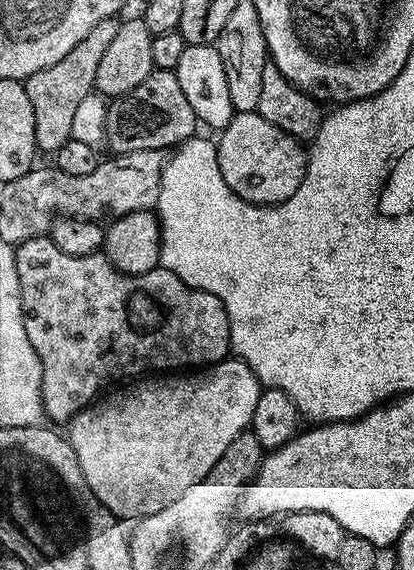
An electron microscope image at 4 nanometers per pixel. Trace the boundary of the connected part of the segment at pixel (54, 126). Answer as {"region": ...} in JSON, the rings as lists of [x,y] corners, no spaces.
{"region":[[[104,18],[59,60],[59,64],[51,64],[51,68],[43,68],[30,78],[24,79],[27,100],[31,100],[31,108],[35,112],[35,140],[38,151],[56,155],[63,144],[73,137],[71,123],[75,120],[75,108],[83,96],[94,93],[95,71],[99,68],[99,60],[107,52],[111,40],[115,40],[119,22],[117,18]]]}

